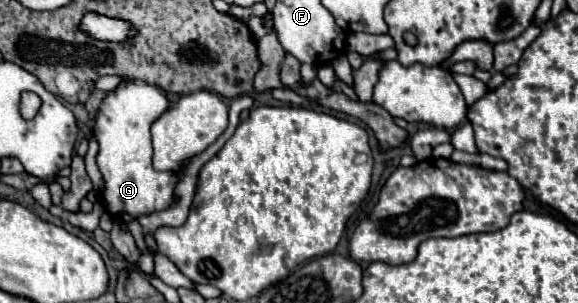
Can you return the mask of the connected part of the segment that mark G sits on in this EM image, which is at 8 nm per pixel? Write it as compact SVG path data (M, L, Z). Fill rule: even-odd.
M123 78L123 82L117 84L117 88L107 92L107 96L103 98L95 114L93 132L99 142L97 166L105 182L101 194L105 200L105 208L111 216L121 216L123 212L137 220L143 214L167 210L179 200L175 194L175 186L183 178L185 164L169 172L157 172L151 166L151 124L161 118L169 108L171 102L159 86L129 78Z

